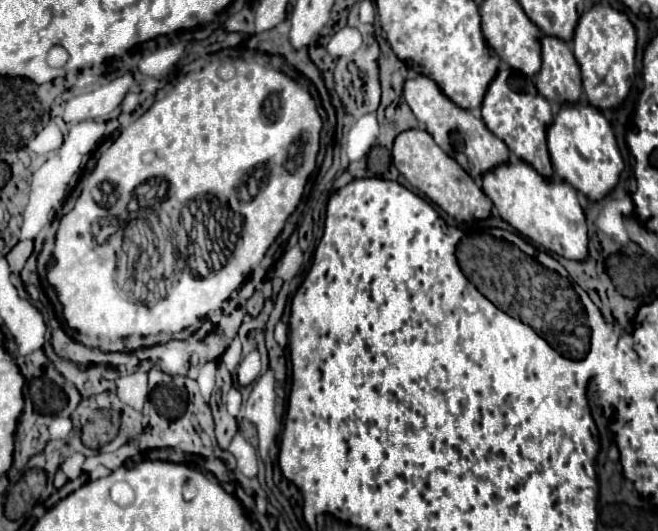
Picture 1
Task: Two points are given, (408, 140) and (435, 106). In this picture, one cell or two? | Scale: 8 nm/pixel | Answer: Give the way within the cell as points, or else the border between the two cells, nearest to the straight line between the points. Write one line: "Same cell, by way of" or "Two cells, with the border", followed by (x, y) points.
Two cells, with the border (418, 128), (427, 131), (435, 140), (435, 143), (449, 157), (453, 157), (471, 177)

